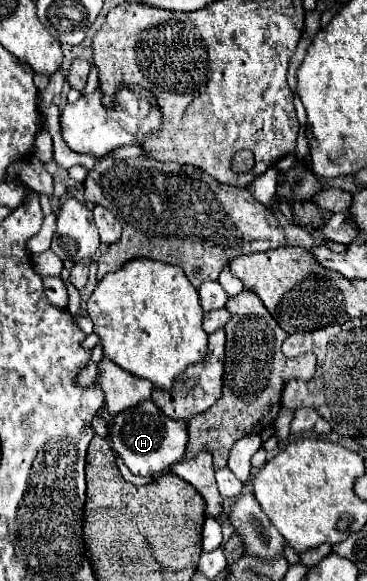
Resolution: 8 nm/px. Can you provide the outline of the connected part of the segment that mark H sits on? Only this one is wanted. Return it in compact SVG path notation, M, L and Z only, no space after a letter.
M153 401L141 403L139 407L135 407L131 411L125 411L125 415L115 417L113 449L121 455L123 463L135 475L157 479L171 465L175 465L177 461L181 461L185 457L187 439L189 439L187 423L167 419L167 415L163 415L163 411L159 411Z

